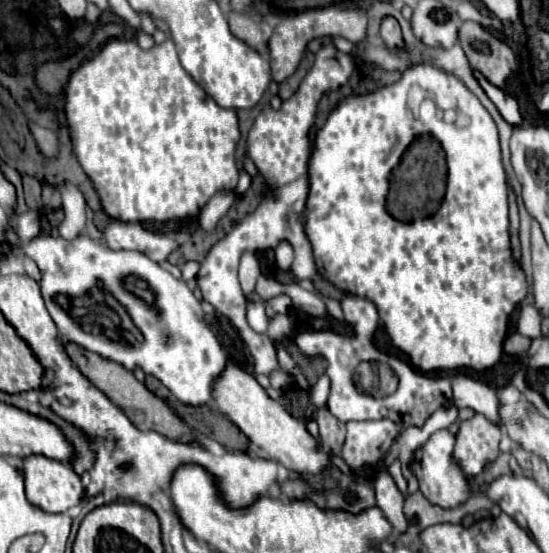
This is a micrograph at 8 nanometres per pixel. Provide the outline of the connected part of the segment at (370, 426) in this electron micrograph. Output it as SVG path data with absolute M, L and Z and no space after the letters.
M391 419L349 421L341 455L355 469L377 465L393 445L397 435L399 427Z

